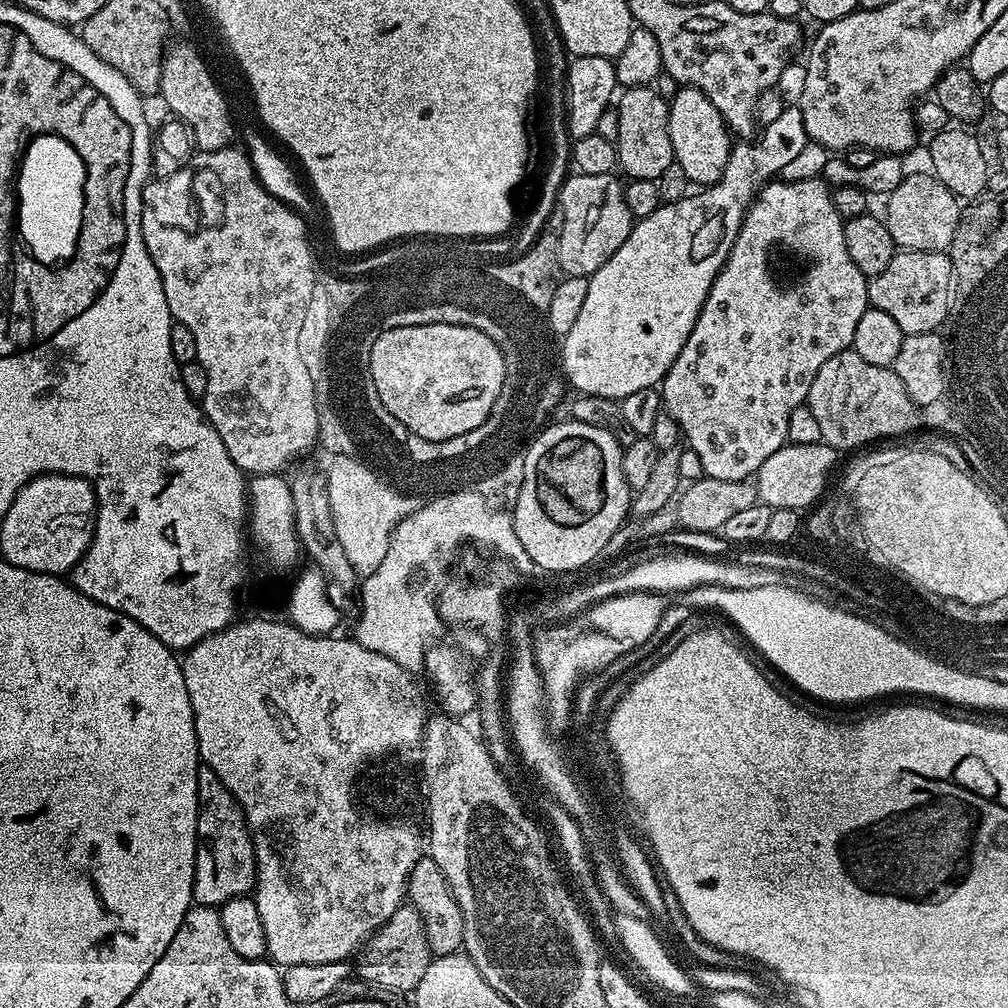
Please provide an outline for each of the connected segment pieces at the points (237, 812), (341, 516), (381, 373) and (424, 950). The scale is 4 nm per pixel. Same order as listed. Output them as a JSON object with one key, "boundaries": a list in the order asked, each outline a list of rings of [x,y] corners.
{"boundaries":[[[[200,767],[198,774],[198,826],[196,827],[196,865],[192,899],[196,904],[219,906],[239,896],[247,896],[256,887],[256,851],[252,845],[252,833],[244,820],[244,810],[226,790],[226,786],[214,774],[214,770]]],[[[336,454],[326,467],[328,493],[330,494],[330,514],[334,518],[334,534],[342,544],[350,566],[361,577],[367,577],[378,568],[390,545],[392,531],[406,515],[409,507],[404,507],[402,496],[388,484],[383,484],[381,477],[371,468],[356,460],[351,454]]],[[[418,324],[402,325],[398,328],[388,327],[388,336],[379,336],[374,340],[372,349],[372,376],[376,376],[376,391],[381,399],[382,406],[386,408],[406,428],[406,430],[419,438],[428,440],[442,440],[454,438],[455,435],[466,434],[467,431],[474,430],[485,421],[485,412],[488,412],[489,404],[496,396],[496,390],[500,386],[501,362],[500,356],[496,353],[494,344],[489,344],[484,336],[471,332],[466,326],[457,324]]],[[[401,906],[394,910],[394,914],[390,914],[388,921],[372,933],[371,938],[359,949],[354,972],[364,980],[376,980],[377,986],[388,992],[412,994],[418,982],[422,982],[433,959],[419,912],[411,906]]]]}

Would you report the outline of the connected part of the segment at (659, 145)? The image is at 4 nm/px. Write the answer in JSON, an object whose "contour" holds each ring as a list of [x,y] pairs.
{"contour":[[[655,87],[647,88],[626,88],[619,93],[618,103],[615,105],[618,114],[618,138],[615,142],[616,158],[619,171],[625,172],[625,177],[633,180],[657,180],[674,162],[672,147],[670,146],[670,126],[668,125],[668,105],[669,101],[664,100],[656,93]]]}

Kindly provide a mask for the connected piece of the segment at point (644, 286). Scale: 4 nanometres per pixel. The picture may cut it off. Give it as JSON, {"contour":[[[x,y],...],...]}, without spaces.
{"contour":[[[784,112],[781,116],[776,116],[768,125],[759,133],[760,141],[757,144],[748,144],[752,142],[736,142],[733,143],[732,153],[726,162],[726,170],[722,174],[722,178],[717,184],[709,184],[701,187],[699,190],[693,191],[686,198],[682,198],[673,204],[661,203],[660,207],[654,210],[654,214],[639,217],[633,223],[632,233],[626,238],[626,242],[622,242],[622,246],[618,246],[618,250],[614,250],[614,254],[604,263],[599,270],[592,276],[588,277],[588,289],[586,290],[586,302],[582,306],[581,312],[578,313],[578,319],[574,321],[576,328],[569,335],[568,348],[564,352],[565,368],[563,375],[566,377],[567,383],[572,384],[577,389],[577,393],[585,396],[601,396],[602,398],[610,398],[611,400],[621,400],[626,398],[626,394],[635,394],[637,390],[646,390],[647,388],[656,388],[663,381],[666,373],[670,370],[670,366],[674,366],[674,358],[678,358],[678,354],[682,354],[682,346],[686,346],[686,338],[690,338],[690,330],[694,330],[694,322],[698,322],[698,314],[702,310],[702,306],[706,302],[706,298],[710,294],[710,286],[714,282],[714,278],[722,270],[722,266],[726,262],[726,258],[730,254],[730,250],[734,246],[734,242],[738,238],[738,232],[744,222],[744,216],[748,212],[748,207],[752,205],[756,198],[756,193],[769,183],[773,178],[779,177],[780,172],[787,164],[792,164],[804,151],[810,147],[810,139],[807,134],[806,126],[803,125],[803,118],[799,114],[792,116],[788,112]]]}

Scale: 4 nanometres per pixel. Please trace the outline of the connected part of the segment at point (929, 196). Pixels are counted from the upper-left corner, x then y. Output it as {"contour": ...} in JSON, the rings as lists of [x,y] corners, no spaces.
{"contour":[[[932,174],[926,176],[905,175],[902,183],[886,197],[888,209],[882,212],[882,219],[894,238],[897,249],[913,252],[942,252],[951,249],[954,230],[958,227],[958,214],[952,204],[950,190]]]}

